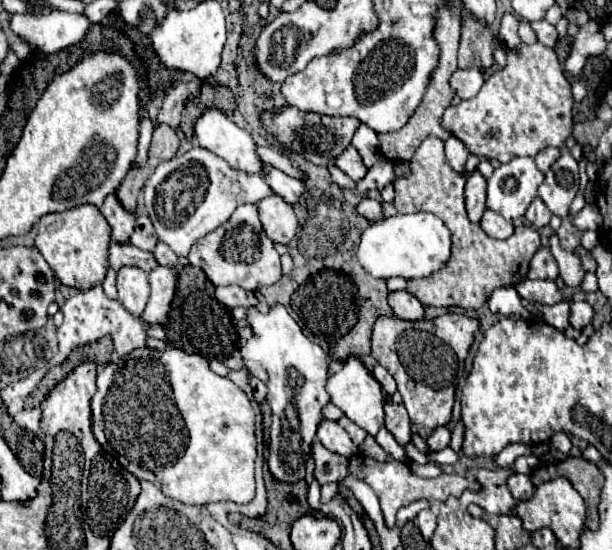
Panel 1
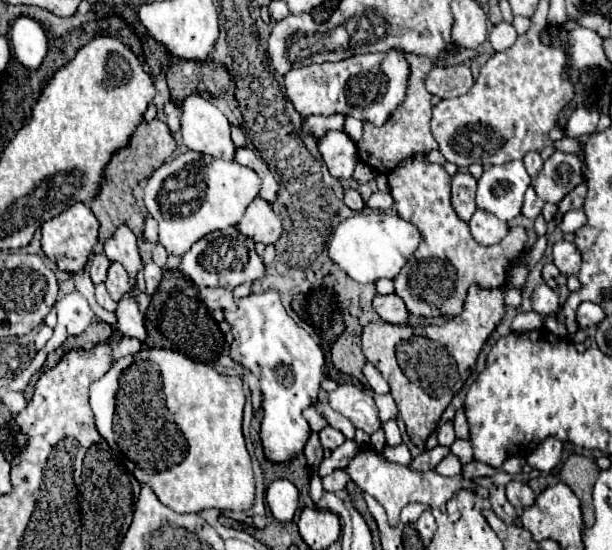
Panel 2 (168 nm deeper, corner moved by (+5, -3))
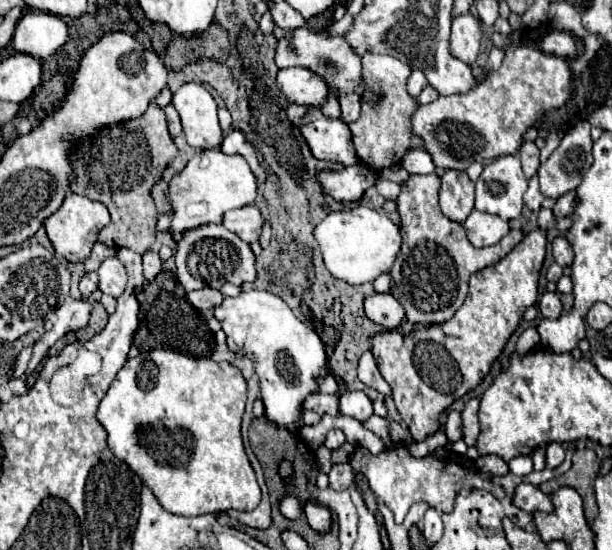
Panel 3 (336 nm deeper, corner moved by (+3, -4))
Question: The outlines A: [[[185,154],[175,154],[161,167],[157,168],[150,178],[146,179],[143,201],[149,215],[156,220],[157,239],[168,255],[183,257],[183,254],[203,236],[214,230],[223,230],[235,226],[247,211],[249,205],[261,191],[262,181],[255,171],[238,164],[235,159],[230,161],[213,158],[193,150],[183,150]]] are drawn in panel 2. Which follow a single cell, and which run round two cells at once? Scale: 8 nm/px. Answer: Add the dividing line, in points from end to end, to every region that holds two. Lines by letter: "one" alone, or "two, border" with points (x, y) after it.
A: one

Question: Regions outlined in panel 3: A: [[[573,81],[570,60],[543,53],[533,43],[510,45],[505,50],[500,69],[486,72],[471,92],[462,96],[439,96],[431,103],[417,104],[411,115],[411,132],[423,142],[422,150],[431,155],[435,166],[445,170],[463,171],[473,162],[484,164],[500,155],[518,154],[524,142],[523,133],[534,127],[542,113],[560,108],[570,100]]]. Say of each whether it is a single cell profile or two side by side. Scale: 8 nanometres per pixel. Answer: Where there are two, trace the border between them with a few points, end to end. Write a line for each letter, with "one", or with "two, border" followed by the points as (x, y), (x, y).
A: one

